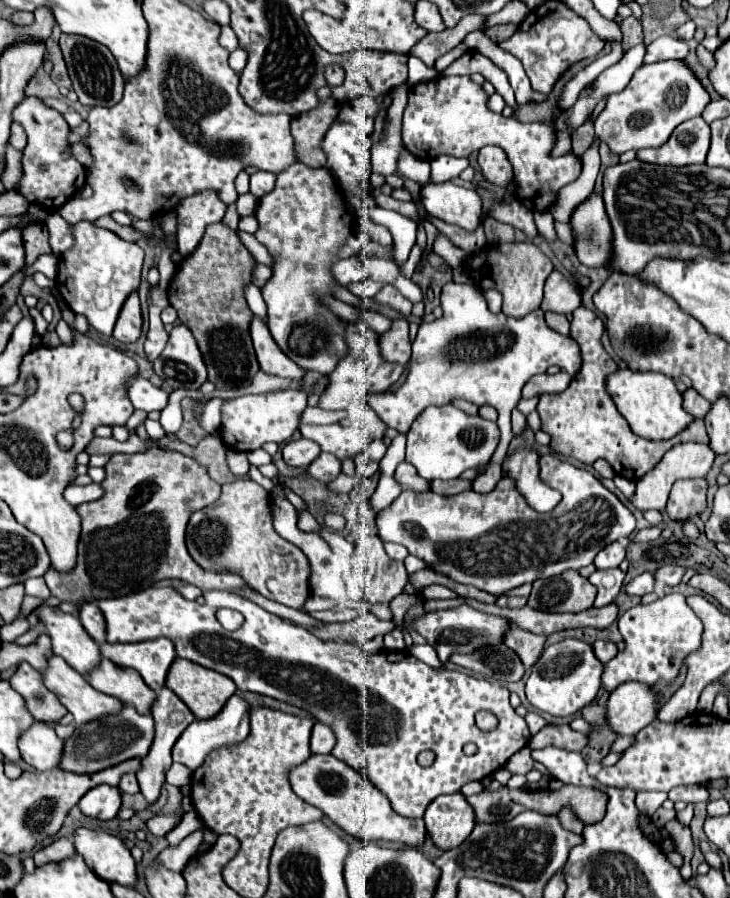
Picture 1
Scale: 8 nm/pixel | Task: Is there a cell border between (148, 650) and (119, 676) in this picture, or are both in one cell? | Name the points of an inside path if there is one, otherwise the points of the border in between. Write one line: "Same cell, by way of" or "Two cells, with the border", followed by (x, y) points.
Two cells, with the border (102, 658), (110, 659), (121, 667), (134, 669), (141, 675), (143, 681), (157, 693)

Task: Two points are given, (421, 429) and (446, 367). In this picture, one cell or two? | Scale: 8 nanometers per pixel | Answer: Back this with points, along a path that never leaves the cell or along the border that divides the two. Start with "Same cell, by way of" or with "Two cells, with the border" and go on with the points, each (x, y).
Two cells, with the border (407, 432), (411, 428), (414, 418), (417, 418), (419, 416), (419, 413), (421, 413), (421, 411), (424, 411), (427, 407), (454, 404)

